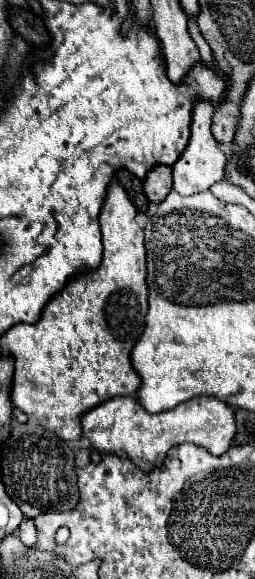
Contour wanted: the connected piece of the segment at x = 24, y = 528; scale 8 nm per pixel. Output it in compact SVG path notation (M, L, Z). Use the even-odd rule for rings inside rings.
M24 520L22 526L18 526L16 536L26 544L26 546L34 546L36 544L36 528L34 528L34 520Z

